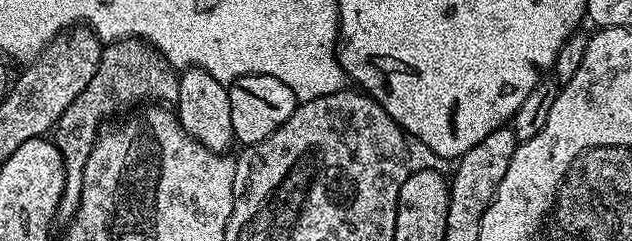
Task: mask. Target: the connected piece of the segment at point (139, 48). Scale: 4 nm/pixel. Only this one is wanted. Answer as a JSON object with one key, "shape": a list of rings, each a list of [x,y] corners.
{"shape":[[[121,38],[119,42],[107,43],[101,49],[98,72],[94,72],[90,84],[82,88],[82,96],[62,112],[54,127],[54,141],[64,161],[64,191],[56,209],[57,223],[71,222],[78,212],[86,160],[90,160],[90,152],[105,123],[141,104],[174,104],[178,100],[179,83],[180,74],[150,43],[140,38]]]}

